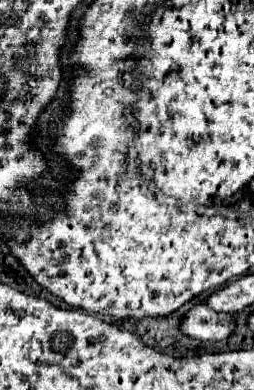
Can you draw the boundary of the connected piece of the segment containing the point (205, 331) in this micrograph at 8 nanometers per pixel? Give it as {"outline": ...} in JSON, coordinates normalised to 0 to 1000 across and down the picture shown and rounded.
{"outline":[[[811,779],[764,785],[709,831],[717,851],[772,872],[890,872],[929,846],[929,821],[913,805],[843,800]]]}

